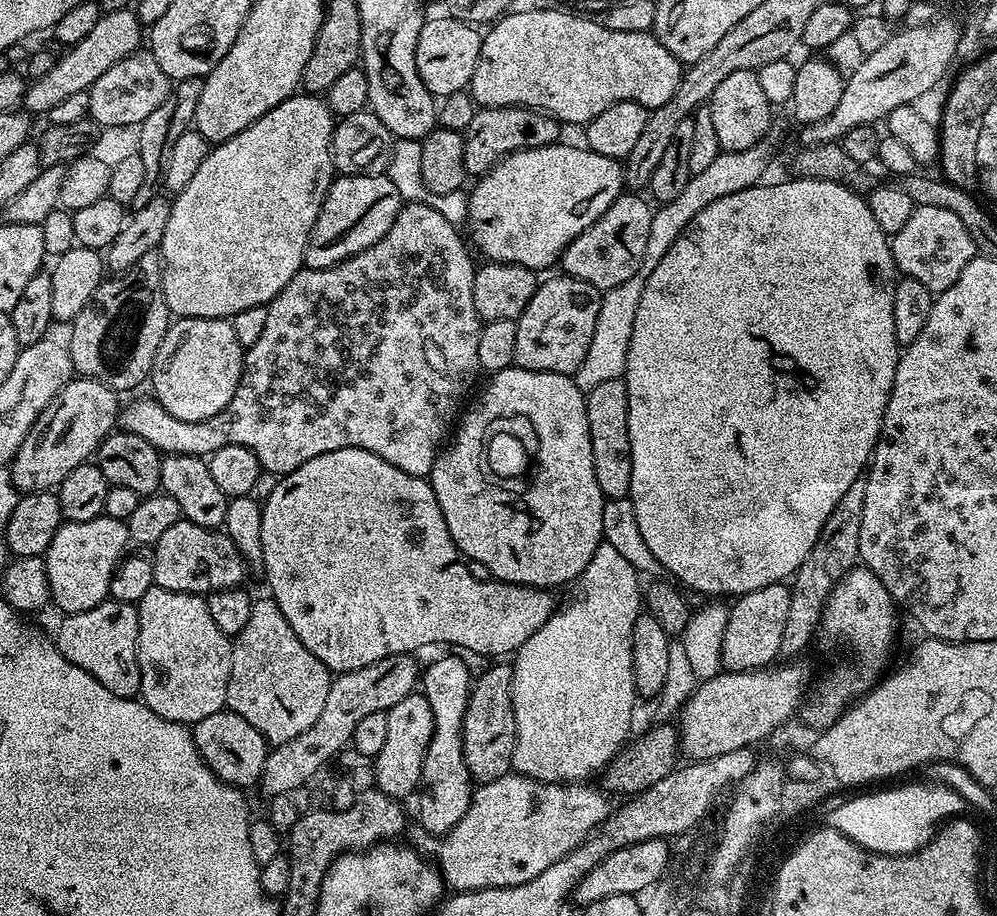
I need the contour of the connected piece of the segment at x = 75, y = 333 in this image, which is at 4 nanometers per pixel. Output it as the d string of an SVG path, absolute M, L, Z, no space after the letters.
M155 251L142 254L142 258L138 258L138 262L134 262L134 266L124 272L109 275L100 281L90 302L86 302L86 306L82 306L80 313L70 321L72 333L66 339L66 347L77 377L102 382L118 394L125 394L151 377L158 346L162 346L162 338L168 332L170 323L170 313L162 290L163 273L159 251Z

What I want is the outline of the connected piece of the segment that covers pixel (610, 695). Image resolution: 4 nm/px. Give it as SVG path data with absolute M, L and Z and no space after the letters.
M601 542L598 550L594 550L594 558L590 558L586 570L579 578L580 593L565 608L563 605L559 610L553 612L552 617L541 628L534 630L534 634L530 634L530 638L526 638L526 642L522 642L520 649L514 653L511 666L516 745L512 755L512 766L519 775L529 776L547 784L584 782L589 779L587 776L592 776L595 772L596 775L603 773L604 769L608 767L608 763L620 753L625 744L629 743L630 737L633 735L632 715L635 714L636 703L638 703L636 683L634 682L634 662L632 661L632 635L636 617L642 611L642 583L640 584L640 581L642 581L641 577L634 566L630 566L630 562L626 562L626 559L622 558L612 545Z

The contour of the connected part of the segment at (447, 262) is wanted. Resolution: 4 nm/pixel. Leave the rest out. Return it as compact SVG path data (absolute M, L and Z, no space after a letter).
M405 203L398 218L394 218L394 226L390 226L390 230L386 230L386 234L378 238L374 246L362 250L362 254L354 254L329 268L303 267L298 274L294 274L294 278L290 278L290 282L286 282L284 289L266 306L266 330L262 330L258 342L254 342L254 346L245 351L244 373L238 382L238 390L234 390L234 398L222 411L214 414L214 418L206 418L202 422L182 422L169 414L154 398L147 398L136 400L129 408L127 405L121 411L119 427L125 432L138 434L138 438L146 438L150 446L170 456L190 454L207 458L213 452L222 450L222 446L246 446L258 458L261 469L272 472L277 478L298 470L302 462L310 462L310 458L318 458L318 454L330 454L330 450L343 448L361 448L370 454L378 454L378 458L398 466L398 470L406 474L431 477L436 457L440 455L442 445L449 439L457 423L460 403L471 390L476 375L482 372L478 362L478 338L482 321L478 310L474 310L474 274L477 265L472 264L473 253L469 245L464 245L456 232L459 232L457 225L446 222L446 218L442 218L434 206Z

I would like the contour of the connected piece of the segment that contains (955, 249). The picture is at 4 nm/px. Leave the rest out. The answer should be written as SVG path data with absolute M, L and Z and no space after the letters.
M915 205L906 226L891 237L890 243L897 273L922 282L922 286L929 288L933 294L950 290L950 286L958 282L958 274L962 274L962 270L966 270L968 263L978 254L974 238L970 238L970 234L966 234L966 226L962 226L962 218L939 206Z

